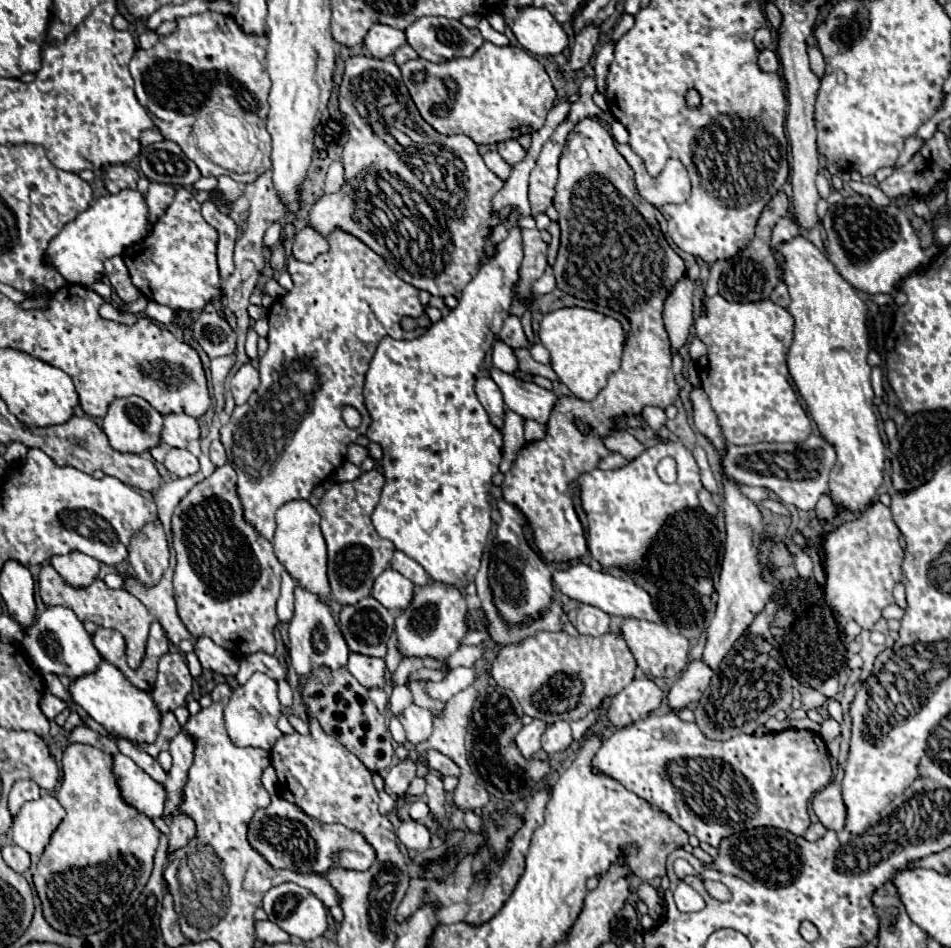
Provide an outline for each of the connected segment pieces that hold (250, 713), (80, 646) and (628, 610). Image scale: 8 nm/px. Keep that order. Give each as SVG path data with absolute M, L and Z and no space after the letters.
M255 672L247 680L247 684L237 686L223 712L227 736L235 746L253 746L263 750L271 750L273 744L283 736L275 726L279 716L281 716L281 704L277 698L277 682L265 676L263 672Z
M49 606L43 614L39 614L37 620L25 630L21 644L27 652L31 668L39 674L65 674L73 680L77 676L93 672L101 662L101 654L93 646L91 634L83 628L83 622L75 616L75 612L65 606Z
M577 562L569 568L561 568L553 572L553 584L569 598L581 602L581 604L591 604L595 608L605 610L609 616L621 616L621 618L645 618L651 622L661 622L661 616L657 614L657 610L651 604L651 596L637 586L633 580L629 578L617 578L611 576L609 572L603 570L591 570L587 564Z

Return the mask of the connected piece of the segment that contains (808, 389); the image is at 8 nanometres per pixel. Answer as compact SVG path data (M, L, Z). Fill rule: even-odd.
M799 234L789 242L781 242L777 246L777 252L783 258L781 262L777 262L777 268L781 270L781 280L787 284L791 296L791 304L787 310L795 320L793 344L787 354L787 368L821 436L835 446L837 462L831 470L829 494L841 508L857 512L875 496L877 488L883 482L885 466L885 444L881 440L877 416L873 412L873 388L869 378L871 366L867 364L867 306L863 298L855 292L855 288L835 270L827 254L821 252L809 238Z

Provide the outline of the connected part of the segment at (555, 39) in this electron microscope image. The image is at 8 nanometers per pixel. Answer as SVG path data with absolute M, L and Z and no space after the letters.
M517 6L517 16L511 22L517 42L531 54L561 54L567 46L567 34L561 24L545 10L535 6Z

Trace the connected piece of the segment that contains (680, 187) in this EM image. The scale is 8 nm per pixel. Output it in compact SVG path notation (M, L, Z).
M617 144L617 150L633 168L637 190L649 204L661 208L663 204L681 204L689 200L689 174L679 160L669 160L663 172L657 178L651 178L645 172L643 160L631 150L629 144Z

